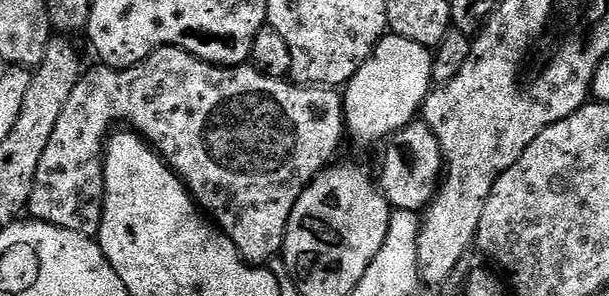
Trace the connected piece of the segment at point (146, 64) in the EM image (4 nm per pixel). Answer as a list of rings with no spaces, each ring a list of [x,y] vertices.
[[[161,47],[158,51],[151,53],[143,63],[137,63],[135,67],[125,67],[122,71],[105,65],[98,65],[95,68],[95,71],[87,70],[78,80],[76,89],[72,89],[72,97],[68,97],[68,105],[64,105],[64,113],[60,113],[60,121],[56,121],[56,129],[52,129],[52,137],[48,140],[48,149],[44,149],[44,157],[40,157],[40,165],[36,169],[36,181],[32,185],[28,204],[29,214],[34,214],[31,216],[39,223],[51,223],[81,235],[93,232],[97,228],[102,221],[102,198],[106,195],[104,165],[102,164],[104,148],[107,138],[115,126],[113,123],[119,119],[122,122],[119,124],[129,125],[133,128],[169,163],[175,175],[186,184],[186,190],[194,196],[195,203],[234,242],[236,249],[247,263],[251,265],[269,264],[269,259],[273,255],[275,258],[281,252],[283,243],[286,242],[288,221],[292,217],[292,209],[296,205],[300,193],[304,193],[308,184],[321,171],[326,170],[335,162],[334,154],[337,153],[338,146],[342,143],[342,134],[345,136],[348,131],[343,96],[337,90],[329,87],[299,85],[286,79],[273,79],[267,75],[261,75],[250,65],[220,67],[213,63],[204,63],[196,56],[180,50],[179,47]]]

